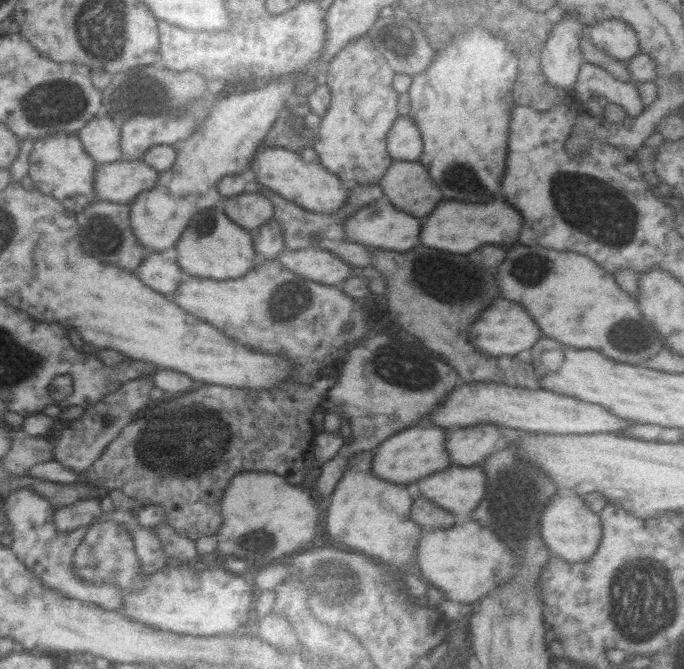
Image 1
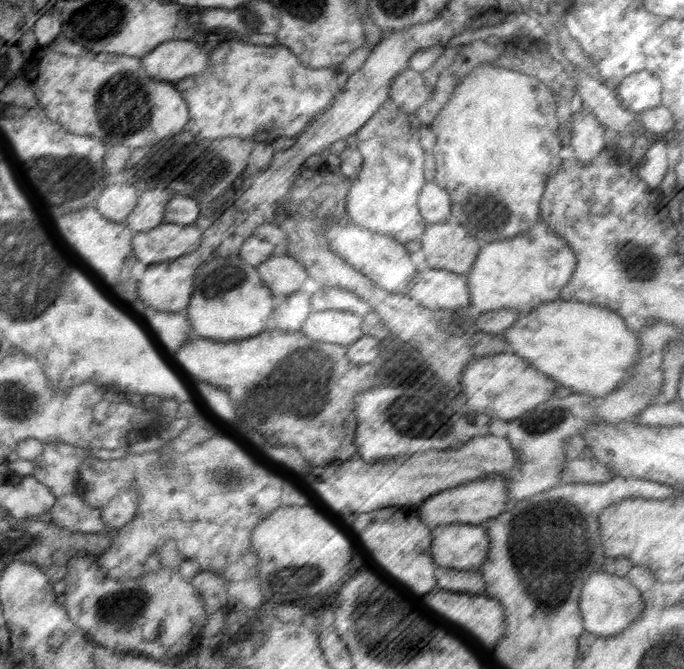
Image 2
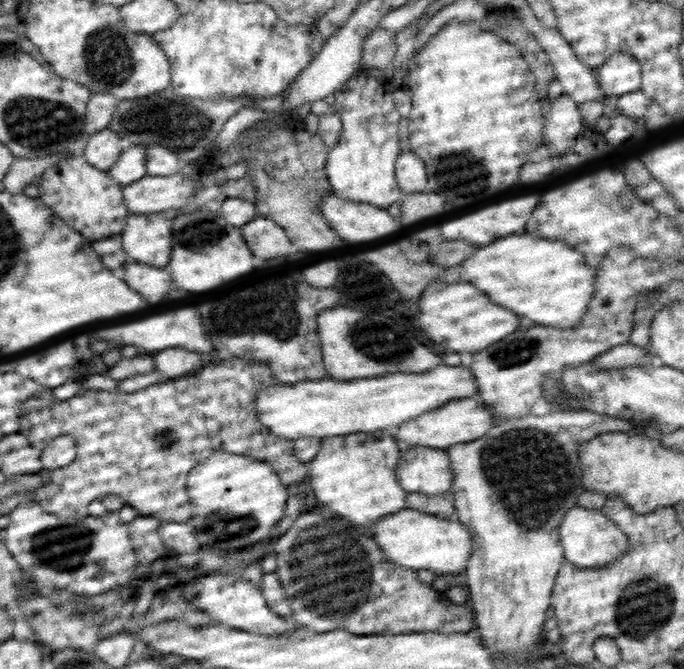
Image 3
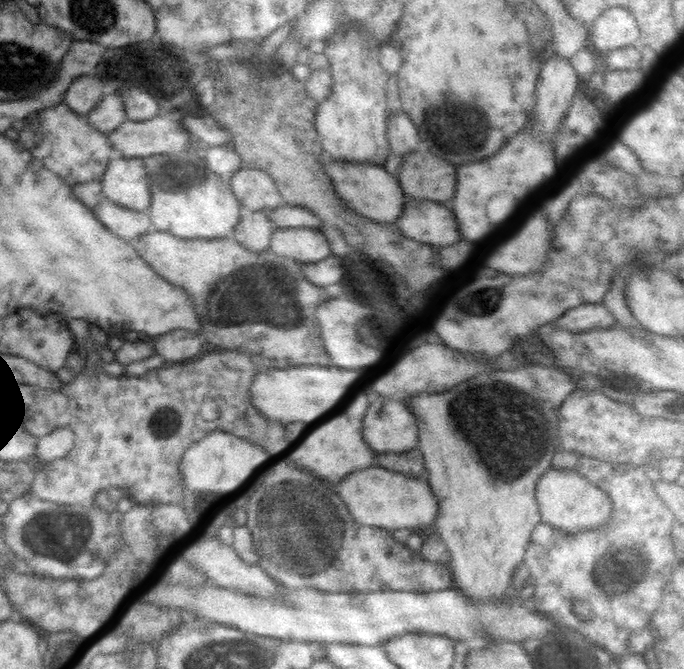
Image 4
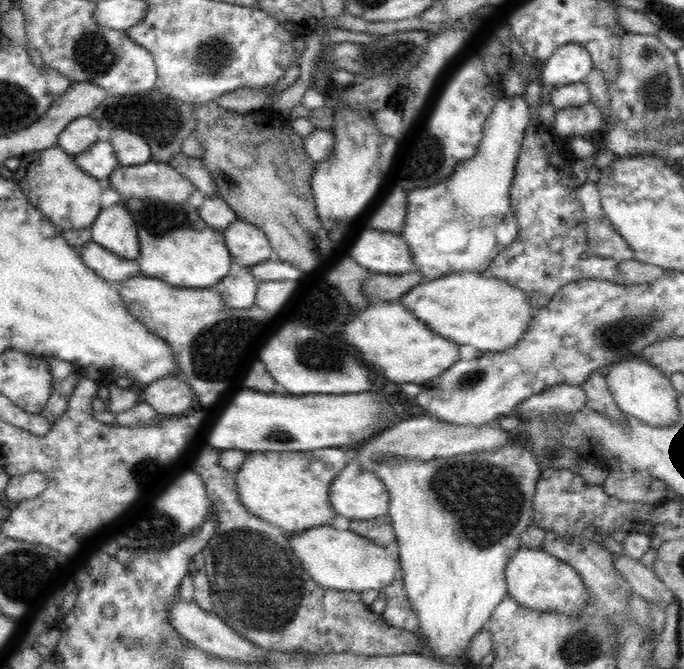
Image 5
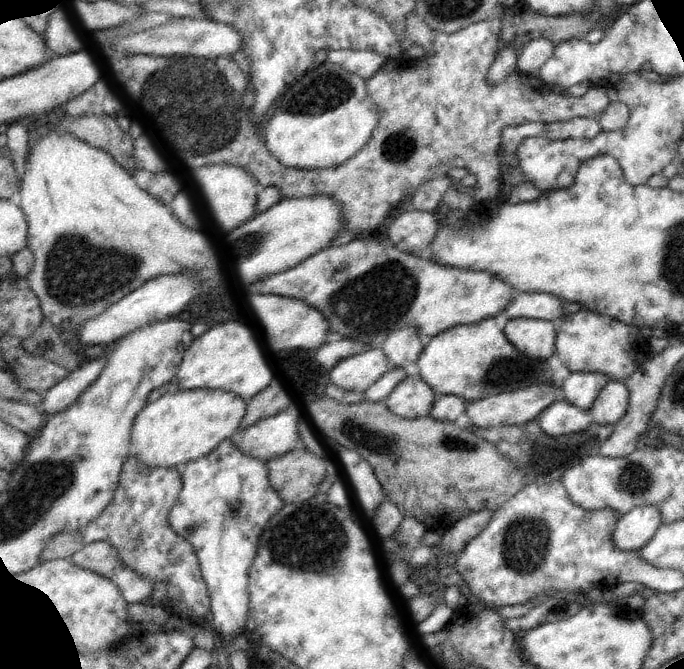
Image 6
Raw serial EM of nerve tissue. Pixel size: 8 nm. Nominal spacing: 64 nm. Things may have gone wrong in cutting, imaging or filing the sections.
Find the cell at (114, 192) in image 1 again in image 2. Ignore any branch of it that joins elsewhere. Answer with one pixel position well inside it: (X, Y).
(163, 243)

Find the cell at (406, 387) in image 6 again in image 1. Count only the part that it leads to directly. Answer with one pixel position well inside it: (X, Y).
(251, 211)

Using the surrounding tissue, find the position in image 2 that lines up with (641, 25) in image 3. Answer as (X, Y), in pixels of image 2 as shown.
(661, 44)

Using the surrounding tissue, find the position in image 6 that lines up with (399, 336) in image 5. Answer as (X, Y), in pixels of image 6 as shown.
(232, 369)

